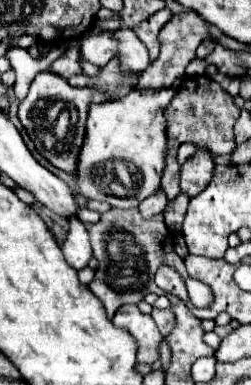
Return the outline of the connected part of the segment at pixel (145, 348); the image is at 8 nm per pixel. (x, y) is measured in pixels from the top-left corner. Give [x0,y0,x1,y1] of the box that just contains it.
[112,304,162,364]

